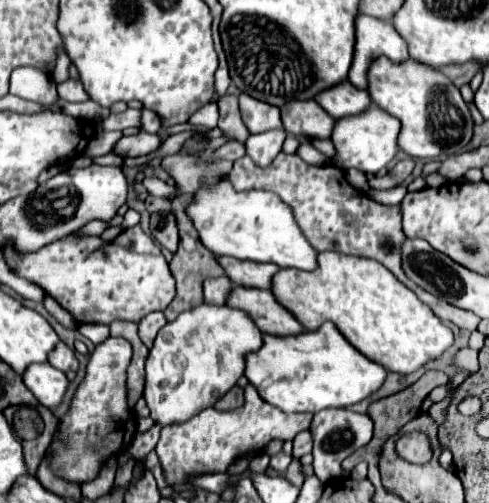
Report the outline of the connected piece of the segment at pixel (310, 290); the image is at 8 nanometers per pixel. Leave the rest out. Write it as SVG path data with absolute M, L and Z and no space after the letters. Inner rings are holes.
M320 252L320 266L314 272L280 270L272 280L272 292L306 330L318 330L324 322L334 322L354 348L388 372L412 374L454 344L452 330L436 318L430 306L420 302L410 288L376 260Z

